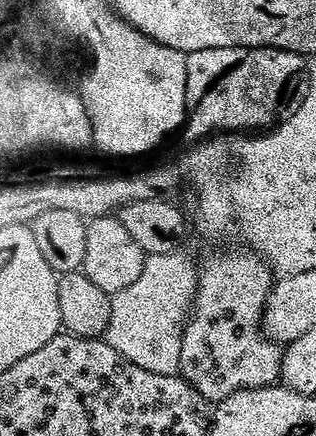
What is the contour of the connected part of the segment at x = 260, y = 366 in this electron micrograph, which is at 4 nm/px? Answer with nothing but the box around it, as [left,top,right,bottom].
[181,248,282,404]

